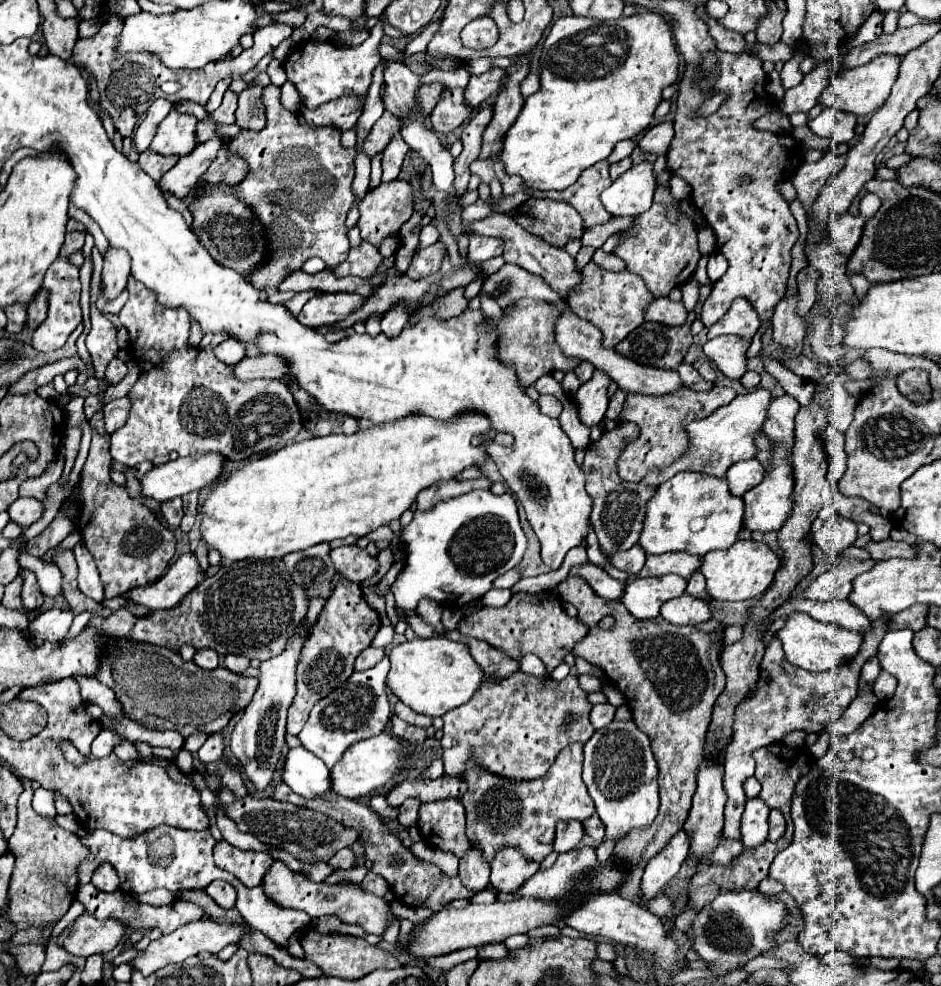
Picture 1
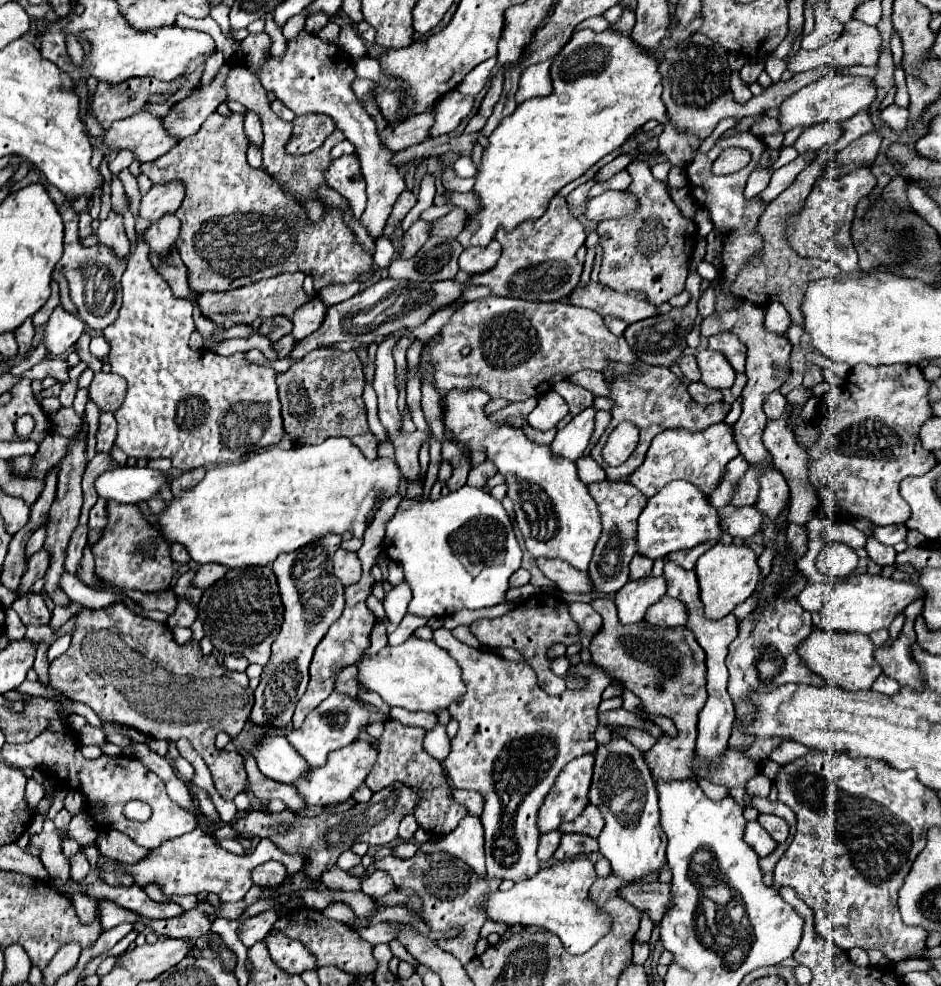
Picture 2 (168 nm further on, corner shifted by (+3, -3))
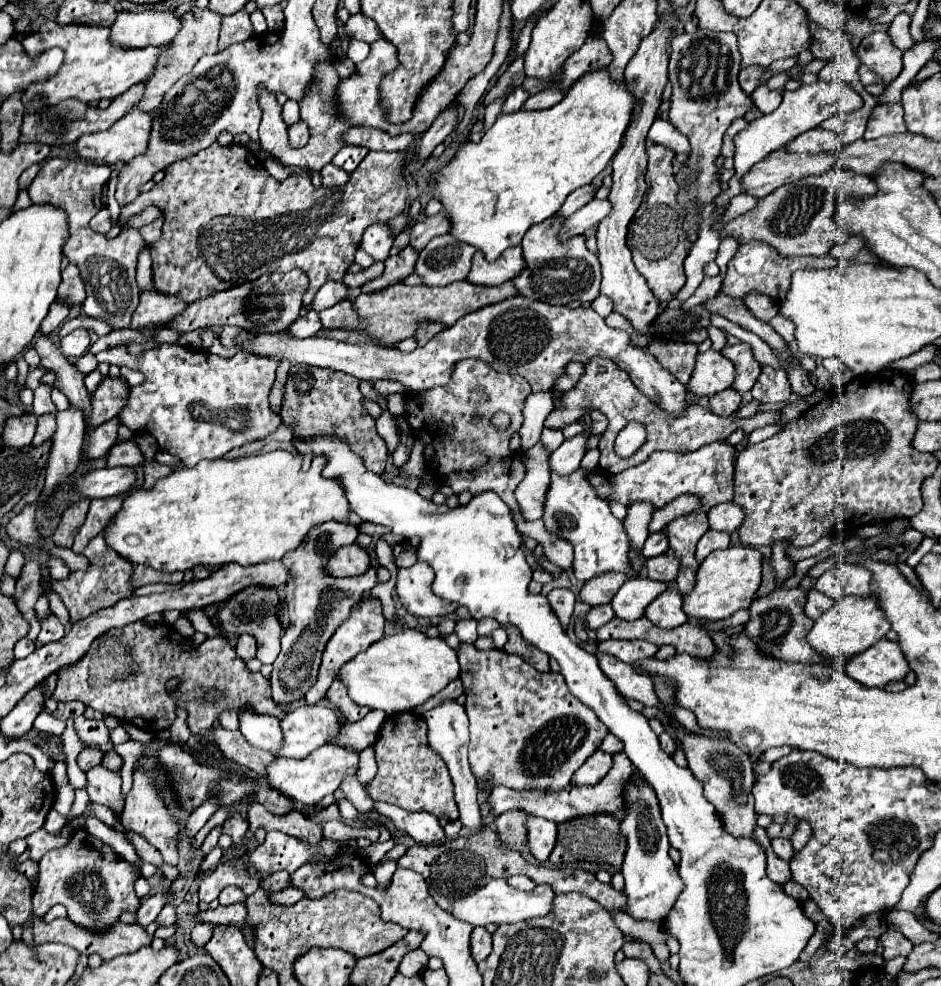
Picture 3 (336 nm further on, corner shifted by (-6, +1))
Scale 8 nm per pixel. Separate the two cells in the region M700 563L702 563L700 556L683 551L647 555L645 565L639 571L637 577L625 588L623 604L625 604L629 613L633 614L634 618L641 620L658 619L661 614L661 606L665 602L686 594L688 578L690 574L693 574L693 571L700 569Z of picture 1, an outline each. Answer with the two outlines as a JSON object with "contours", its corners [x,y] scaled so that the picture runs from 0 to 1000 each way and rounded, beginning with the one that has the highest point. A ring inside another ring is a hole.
{"contours":[[[[726,559],[706,560],[706,562],[690,562],[687,564],[685,573],[677,582],[679,586],[714,582],[731,587],[736,579],[744,577],[746,567],[744,564]]],[[[714,582],[682,587],[675,585],[664,596],[661,611],[674,627],[696,629],[701,626],[707,611],[729,602],[730,593],[731,587]]]]}

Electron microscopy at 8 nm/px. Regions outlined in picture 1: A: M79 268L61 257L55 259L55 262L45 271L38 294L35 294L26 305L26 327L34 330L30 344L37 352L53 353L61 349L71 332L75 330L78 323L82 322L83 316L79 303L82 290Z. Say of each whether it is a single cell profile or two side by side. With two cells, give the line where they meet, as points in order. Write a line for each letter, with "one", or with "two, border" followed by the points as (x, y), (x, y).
A: two, border (41, 289), (47, 293), (47, 310), (46, 316), (35, 330)

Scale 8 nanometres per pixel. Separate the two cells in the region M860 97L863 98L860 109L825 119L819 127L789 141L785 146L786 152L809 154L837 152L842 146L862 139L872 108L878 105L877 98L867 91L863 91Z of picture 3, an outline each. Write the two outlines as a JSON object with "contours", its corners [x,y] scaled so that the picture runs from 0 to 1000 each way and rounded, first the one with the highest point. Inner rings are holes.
{"contours":[[[[917,92],[914,98],[917,99],[917,106],[914,111],[896,117],[885,117],[871,127],[876,131],[882,131],[888,135],[894,148],[906,146],[912,141],[917,140],[921,124],[927,116],[927,110],[933,108],[932,99],[921,92]]],[[[870,128],[845,139],[834,149],[835,154],[840,155],[867,156],[889,154],[893,153],[895,148],[888,135]]]]}

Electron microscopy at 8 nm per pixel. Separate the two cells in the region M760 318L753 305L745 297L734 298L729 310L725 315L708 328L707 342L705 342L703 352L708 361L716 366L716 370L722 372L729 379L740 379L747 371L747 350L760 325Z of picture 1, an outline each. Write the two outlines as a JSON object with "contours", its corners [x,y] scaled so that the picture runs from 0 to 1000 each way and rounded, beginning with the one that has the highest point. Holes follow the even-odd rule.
{"contours":[[[[792,301],[780,302],[770,319],[752,333],[753,344],[767,340],[783,340],[799,345],[808,330],[808,323]]],[[[767,340],[749,347],[747,357],[752,366],[775,384],[786,384],[794,376],[797,346],[783,340]]]]}

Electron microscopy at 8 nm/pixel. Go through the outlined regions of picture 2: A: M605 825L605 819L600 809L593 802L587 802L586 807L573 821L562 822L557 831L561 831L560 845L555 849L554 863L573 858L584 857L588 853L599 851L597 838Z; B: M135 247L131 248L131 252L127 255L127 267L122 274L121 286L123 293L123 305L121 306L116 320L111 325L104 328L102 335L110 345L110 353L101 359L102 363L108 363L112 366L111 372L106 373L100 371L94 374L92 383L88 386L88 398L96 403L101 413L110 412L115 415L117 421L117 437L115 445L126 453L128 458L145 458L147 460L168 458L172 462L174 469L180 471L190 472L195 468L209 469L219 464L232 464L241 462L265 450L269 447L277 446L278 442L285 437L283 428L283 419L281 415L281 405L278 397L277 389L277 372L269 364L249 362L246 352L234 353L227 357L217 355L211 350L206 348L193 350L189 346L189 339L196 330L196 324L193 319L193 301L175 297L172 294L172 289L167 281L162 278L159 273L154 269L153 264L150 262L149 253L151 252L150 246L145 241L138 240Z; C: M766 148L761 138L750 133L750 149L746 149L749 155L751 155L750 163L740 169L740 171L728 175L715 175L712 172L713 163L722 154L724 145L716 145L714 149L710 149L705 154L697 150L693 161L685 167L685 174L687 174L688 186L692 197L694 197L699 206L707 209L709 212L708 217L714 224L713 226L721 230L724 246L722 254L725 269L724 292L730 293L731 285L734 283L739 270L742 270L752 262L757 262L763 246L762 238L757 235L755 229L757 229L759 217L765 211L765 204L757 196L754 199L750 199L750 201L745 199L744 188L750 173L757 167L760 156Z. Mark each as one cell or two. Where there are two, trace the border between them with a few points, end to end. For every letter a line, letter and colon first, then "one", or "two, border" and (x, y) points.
A: two, border (563, 834), (565, 832), (581, 832), (596, 838)
B: two, border (111, 372), (115, 372), (126, 382), (125, 397), (113, 414)
C: one

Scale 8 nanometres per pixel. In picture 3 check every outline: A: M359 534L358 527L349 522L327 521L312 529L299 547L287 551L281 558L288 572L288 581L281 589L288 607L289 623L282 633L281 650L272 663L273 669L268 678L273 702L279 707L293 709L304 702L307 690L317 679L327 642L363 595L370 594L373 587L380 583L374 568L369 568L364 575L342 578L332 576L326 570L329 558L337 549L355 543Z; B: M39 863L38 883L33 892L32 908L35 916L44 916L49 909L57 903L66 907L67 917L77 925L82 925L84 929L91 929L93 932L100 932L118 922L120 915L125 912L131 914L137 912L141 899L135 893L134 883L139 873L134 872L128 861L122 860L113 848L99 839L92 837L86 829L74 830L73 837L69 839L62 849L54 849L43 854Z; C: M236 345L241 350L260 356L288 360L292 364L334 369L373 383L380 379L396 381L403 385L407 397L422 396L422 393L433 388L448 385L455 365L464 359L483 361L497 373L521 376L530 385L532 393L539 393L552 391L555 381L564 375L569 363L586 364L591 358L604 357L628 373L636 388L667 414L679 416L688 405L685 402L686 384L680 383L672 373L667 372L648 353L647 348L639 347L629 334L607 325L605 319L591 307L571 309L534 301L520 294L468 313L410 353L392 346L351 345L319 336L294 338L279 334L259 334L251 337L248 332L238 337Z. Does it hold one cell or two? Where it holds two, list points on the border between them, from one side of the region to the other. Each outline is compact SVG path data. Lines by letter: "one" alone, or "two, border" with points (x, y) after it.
A: one
B: one
C: one

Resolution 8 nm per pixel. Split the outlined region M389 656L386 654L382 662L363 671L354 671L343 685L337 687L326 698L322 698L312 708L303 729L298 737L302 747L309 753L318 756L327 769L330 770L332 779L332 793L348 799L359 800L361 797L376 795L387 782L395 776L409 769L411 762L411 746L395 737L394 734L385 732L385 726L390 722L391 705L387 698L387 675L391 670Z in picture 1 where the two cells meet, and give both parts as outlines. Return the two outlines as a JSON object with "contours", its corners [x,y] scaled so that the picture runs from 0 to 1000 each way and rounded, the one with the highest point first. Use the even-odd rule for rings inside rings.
{"contours":[[[[413,665],[386,681],[376,681],[365,695],[332,718],[317,747],[321,758],[338,767],[353,781],[375,754],[401,747],[414,732],[416,715],[411,708],[411,685],[416,680]]],[[[405,742],[401,747],[389,748],[375,754],[365,765],[362,772],[351,782],[353,804],[370,810],[400,806],[411,793],[435,780],[437,757],[413,742]]]]}

